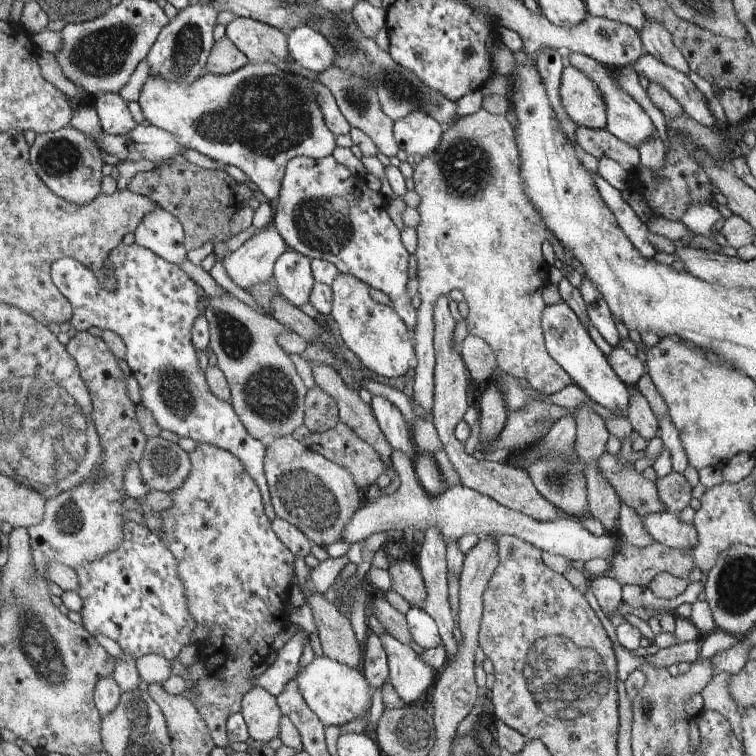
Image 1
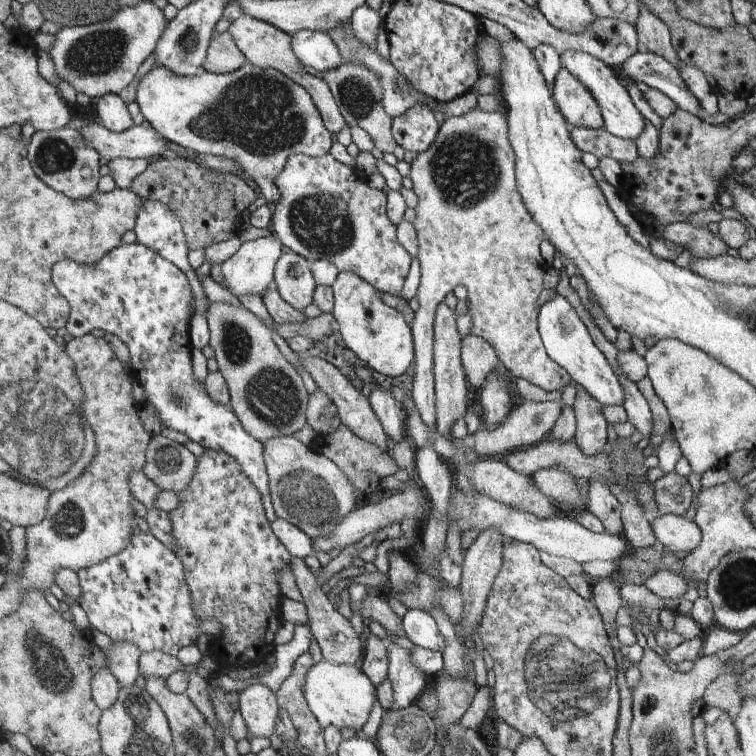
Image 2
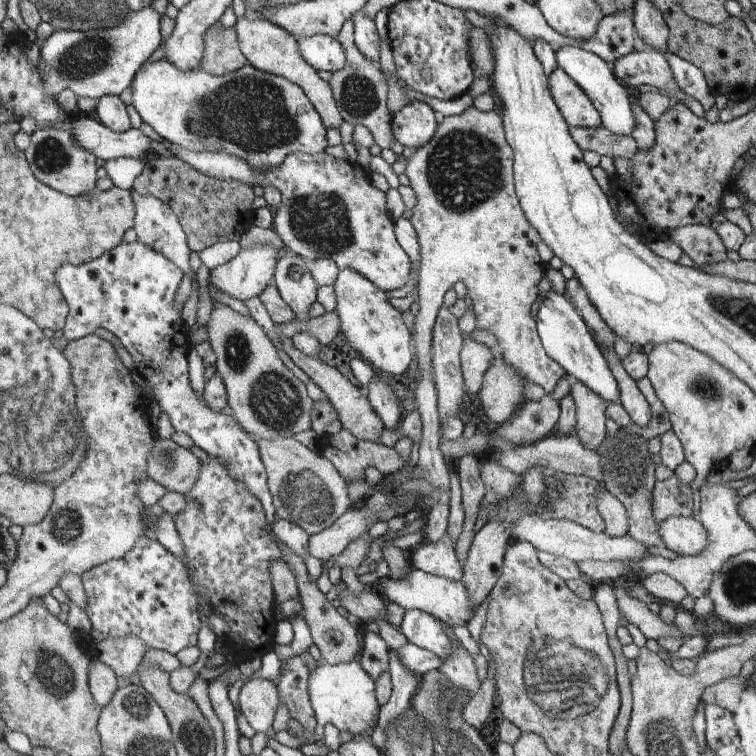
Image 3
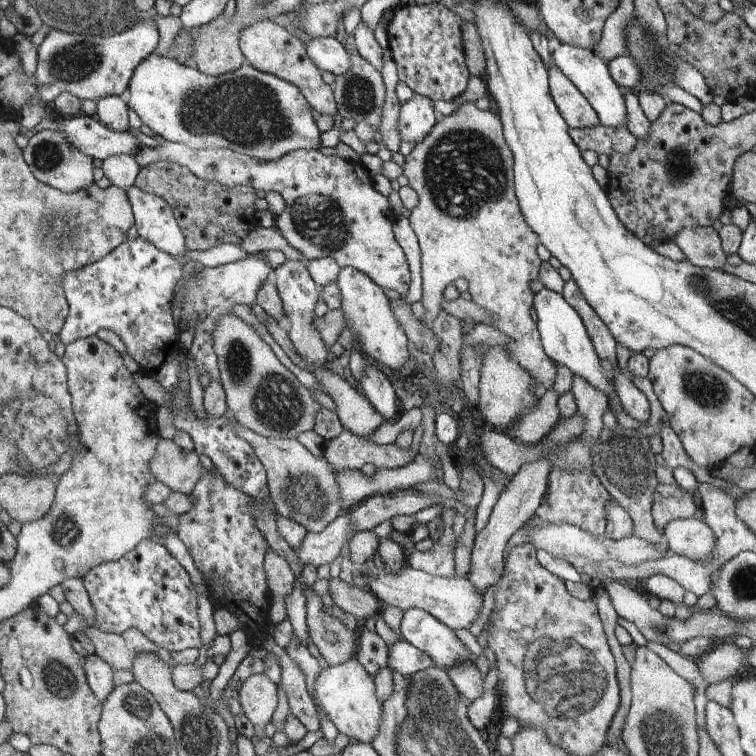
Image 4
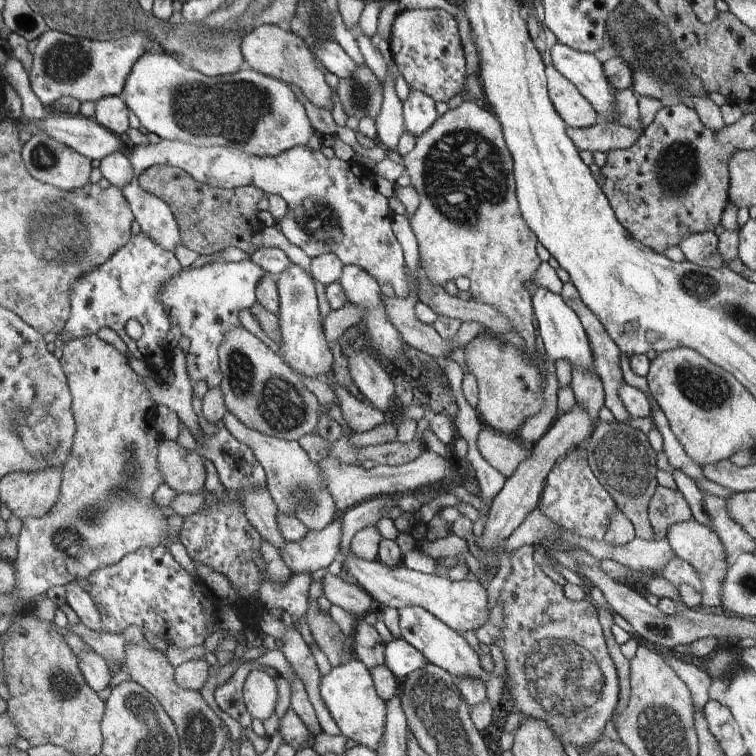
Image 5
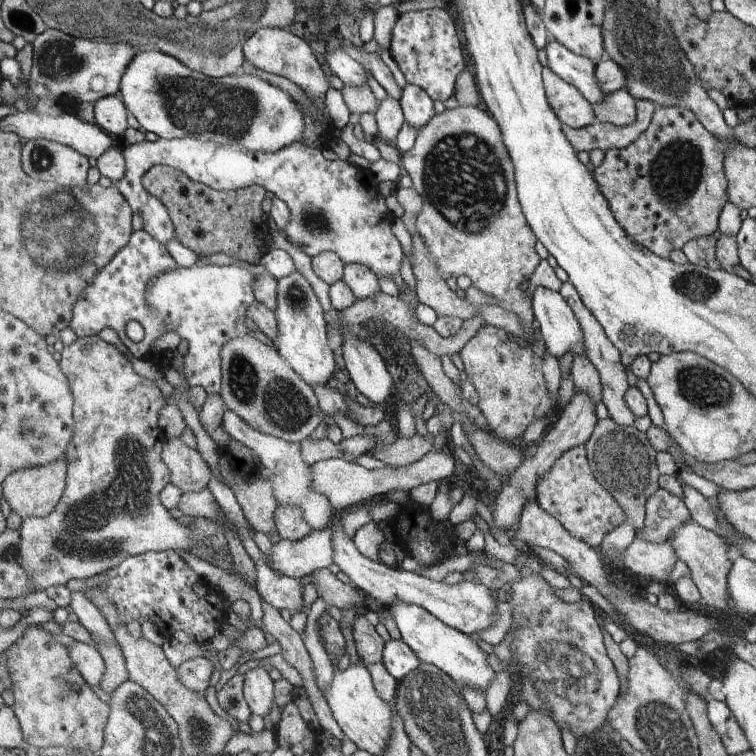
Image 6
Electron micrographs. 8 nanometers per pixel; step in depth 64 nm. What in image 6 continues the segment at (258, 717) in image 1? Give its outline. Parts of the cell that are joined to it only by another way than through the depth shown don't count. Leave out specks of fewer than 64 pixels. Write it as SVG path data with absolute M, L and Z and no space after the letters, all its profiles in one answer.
M255 667L243 674L243 695L250 710L264 716L274 701L274 682L263 667Z

